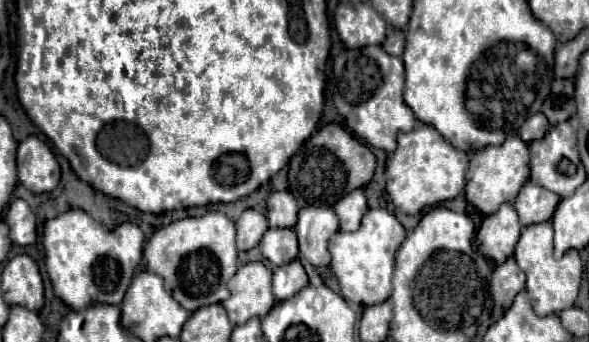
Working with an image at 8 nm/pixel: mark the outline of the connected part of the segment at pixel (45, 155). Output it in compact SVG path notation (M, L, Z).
M27 136L19 144L17 170L19 170L19 182L35 194L51 192L61 178L61 168L51 148L37 136Z

